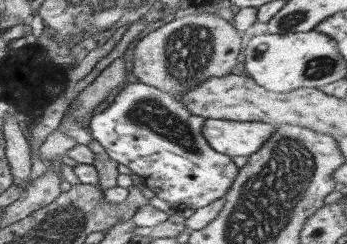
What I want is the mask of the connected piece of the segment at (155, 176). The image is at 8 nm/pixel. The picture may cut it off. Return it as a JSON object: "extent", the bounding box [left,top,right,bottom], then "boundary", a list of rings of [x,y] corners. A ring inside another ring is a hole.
{"extent":[87,82,239,210],"boundary":[[[141,82],[126,84],[112,96],[114,101],[104,111],[94,113],[87,128],[114,162],[125,165],[133,173],[140,175],[148,189],[156,191],[158,187],[162,187],[162,191],[159,191],[160,199],[177,210],[200,209],[226,195],[239,168],[228,155],[220,154],[208,145],[208,140],[202,135],[204,117],[186,111],[186,106],[177,97]]]}

